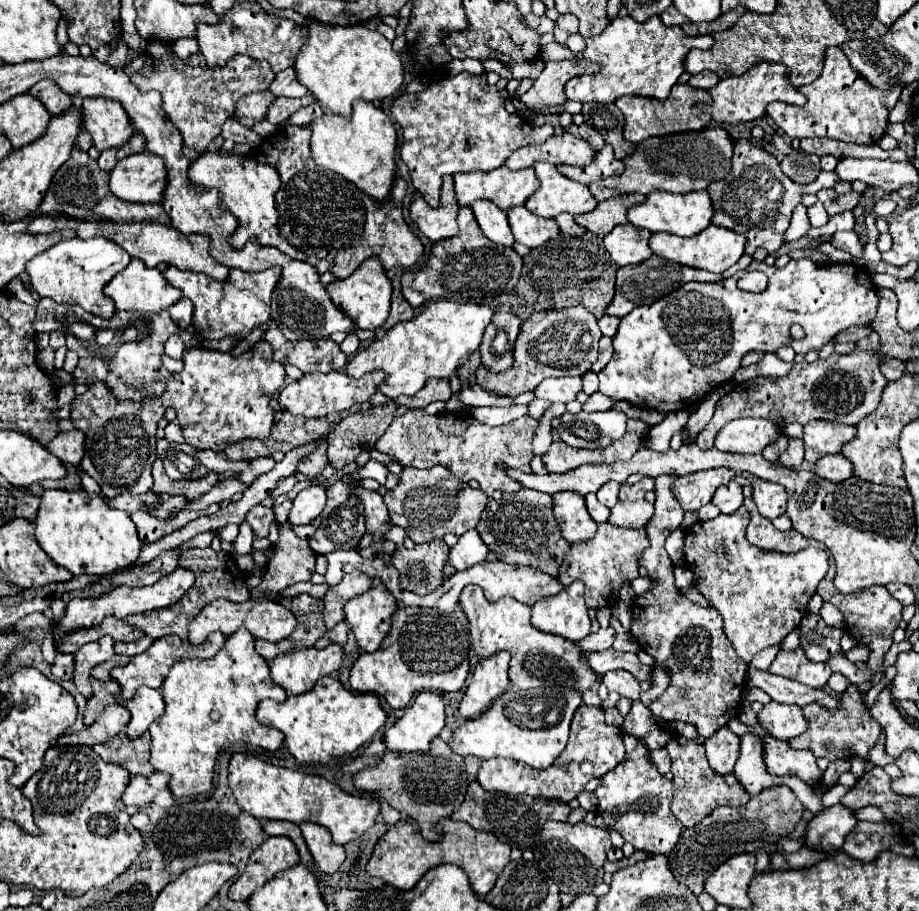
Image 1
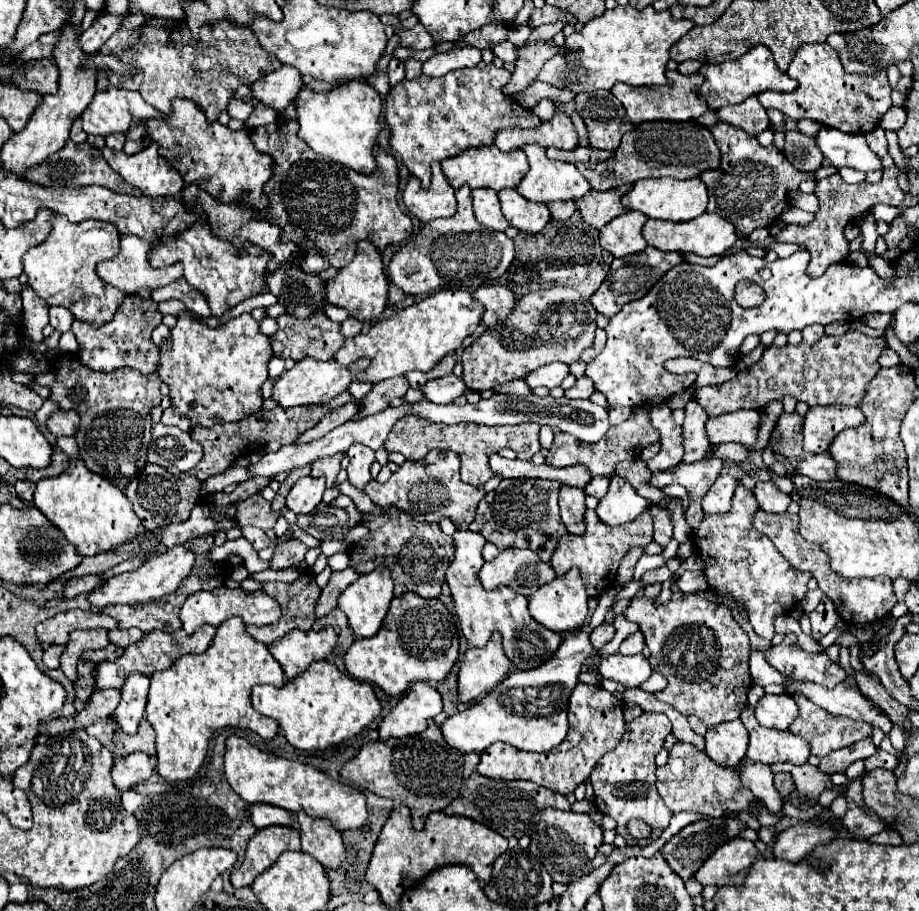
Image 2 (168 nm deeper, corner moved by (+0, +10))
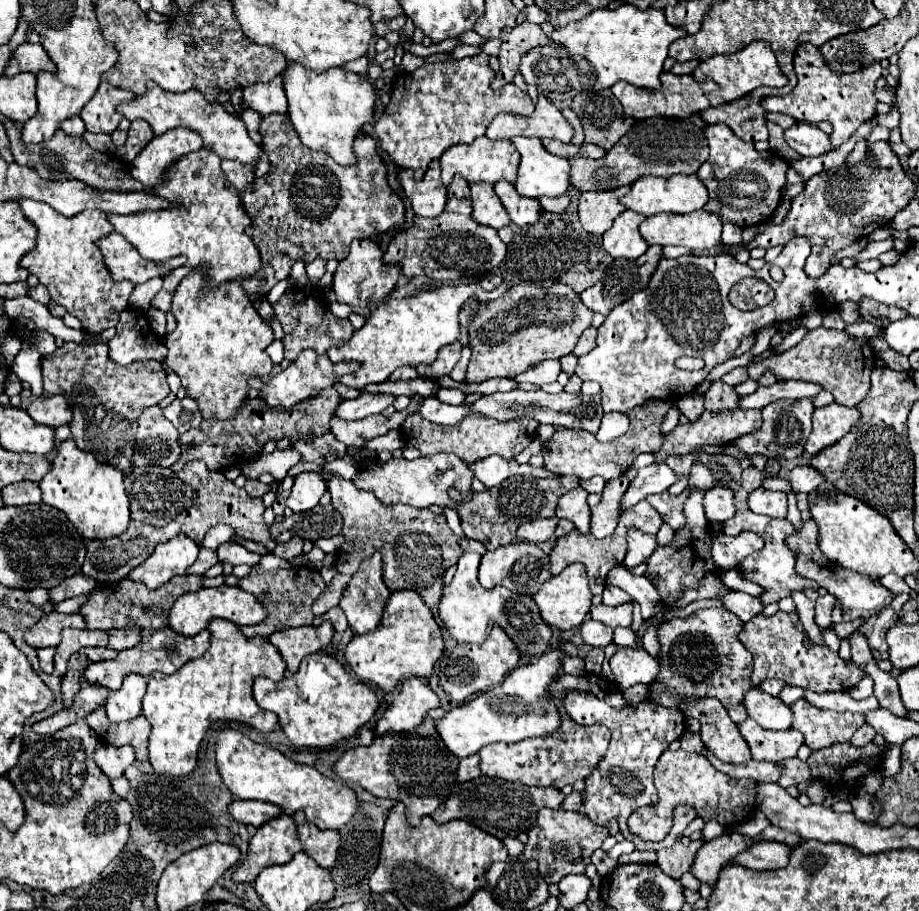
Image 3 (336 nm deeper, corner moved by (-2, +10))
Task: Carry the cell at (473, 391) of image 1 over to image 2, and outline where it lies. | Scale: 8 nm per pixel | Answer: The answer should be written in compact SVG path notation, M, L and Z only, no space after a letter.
M450 374L450 376L444 376L444 378L438 378L438 380L430 380L422 392L426 396L426 400L434 402L434 404L450 404L454 402L458 396L464 396L466 392L466 384L460 376L456 374Z

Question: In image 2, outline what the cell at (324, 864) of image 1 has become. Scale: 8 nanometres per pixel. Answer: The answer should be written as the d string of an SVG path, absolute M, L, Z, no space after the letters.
M298 812L302 852L314 856L324 868L338 868L346 858L342 834L324 818L312 818Z

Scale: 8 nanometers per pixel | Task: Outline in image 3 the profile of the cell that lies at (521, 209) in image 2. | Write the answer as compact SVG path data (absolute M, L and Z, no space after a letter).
M498 180L494 184L494 190L498 194L498 198L502 200L504 208L510 214L510 220L518 226L530 226L536 224L536 220L540 218L540 204L536 198L524 198L516 192L514 184L506 182L506 180Z

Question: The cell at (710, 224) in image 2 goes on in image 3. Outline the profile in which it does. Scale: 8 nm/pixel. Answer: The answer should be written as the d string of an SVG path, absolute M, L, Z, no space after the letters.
M696 210L688 214L654 214L648 216L640 224L640 234L648 244L658 244L658 246L684 246L692 252L702 252L702 250L712 250L720 244L720 232L722 232L722 222L720 216L710 214L706 210Z

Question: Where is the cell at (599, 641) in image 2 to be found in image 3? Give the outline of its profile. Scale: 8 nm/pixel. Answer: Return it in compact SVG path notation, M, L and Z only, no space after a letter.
M586 620L580 628L580 634L588 646L604 648L612 642L612 628L608 628L606 624L594 622L594 620Z

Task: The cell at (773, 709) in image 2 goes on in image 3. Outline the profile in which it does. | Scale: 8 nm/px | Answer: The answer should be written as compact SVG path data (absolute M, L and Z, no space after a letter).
M752 688L744 694L744 706L752 720L756 720L766 730L786 730L792 724L790 708L758 688Z

